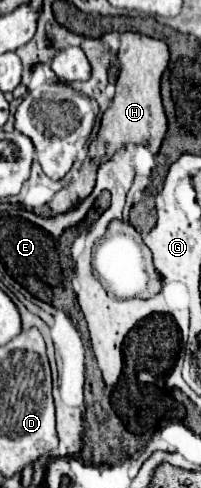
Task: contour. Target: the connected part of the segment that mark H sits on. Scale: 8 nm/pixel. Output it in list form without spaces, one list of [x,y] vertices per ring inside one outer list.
[[[132,31],[122,33],[118,57],[122,61],[122,67],[120,67],[120,77],[116,83],[116,97],[114,97],[110,109],[104,113],[100,131],[88,149],[82,177],[78,181],[72,181],[70,185],[66,185],[60,193],[56,193],[54,201],[48,205],[50,217],[64,213],[64,211],[70,211],[76,207],[78,201],[86,199],[96,185],[98,167],[102,163],[110,161],[112,155],[116,151],[120,151],[124,145],[130,145],[130,143],[132,145],[146,145],[152,151],[152,155],[156,155],[160,145],[162,145],[162,139],[168,131],[168,119],[164,115],[162,97],[160,97],[160,79],[162,79],[162,73],[166,71],[168,61],[170,61],[170,53],[168,53],[166,43],[160,39],[152,39],[148,35],[142,35],[142,33],[132,33]]]

